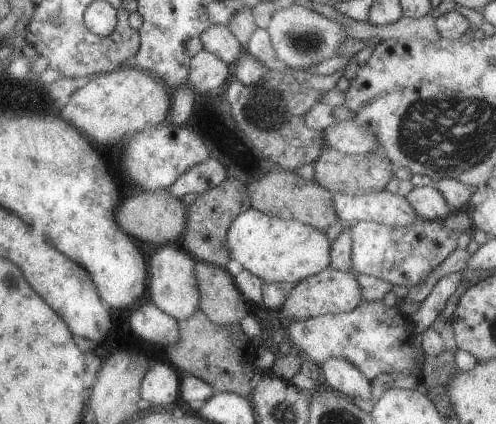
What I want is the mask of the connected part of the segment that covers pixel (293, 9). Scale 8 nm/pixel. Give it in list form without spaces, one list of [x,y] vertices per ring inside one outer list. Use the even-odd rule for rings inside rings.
[[[297,3],[278,9],[267,28],[276,58],[298,70],[314,70],[323,60],[335,56],[338,45],[348,37],[336,21],[330,20],[316,11],[308,10]]]

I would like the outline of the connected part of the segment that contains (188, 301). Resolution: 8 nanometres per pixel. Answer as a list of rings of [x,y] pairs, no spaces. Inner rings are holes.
[[[164,245],[157,248],[148,262],[147,298],[161,308],[162,312],[173,316],[177,321],[188,320],[201,308],[198,279],[195,273],[197,261],[180,245]]]

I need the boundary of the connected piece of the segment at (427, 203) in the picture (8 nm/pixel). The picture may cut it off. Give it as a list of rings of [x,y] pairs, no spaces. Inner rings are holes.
[[[433,185],[413,188],[406,198],[422,220],[443,222],[454,214],[444,195]]]

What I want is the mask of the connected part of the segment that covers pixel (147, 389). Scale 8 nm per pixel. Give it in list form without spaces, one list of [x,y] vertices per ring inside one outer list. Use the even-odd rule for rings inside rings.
[[[158,362],[148,369],[141,382],[142,403],[168,406],[180,403],[181,373],[170,364]]]

